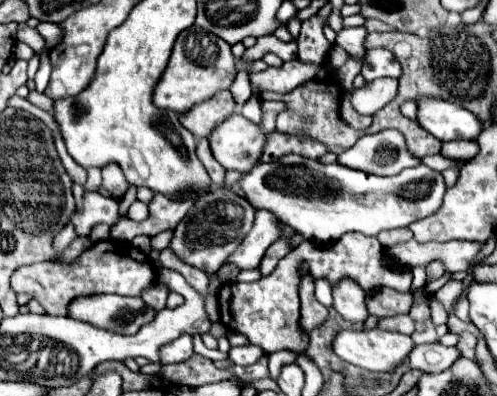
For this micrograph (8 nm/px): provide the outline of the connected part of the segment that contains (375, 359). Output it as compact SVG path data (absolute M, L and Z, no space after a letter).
M345 328L335 334L331 348L341 360L345 360L353 366L359 366L359 368L365 368L371 372L389 372L389 370L397 368L409 356L409 352L413 350L413 340L411 340L411 336L405 336L399 332L387 332L381 328L371 328L371 330Z

